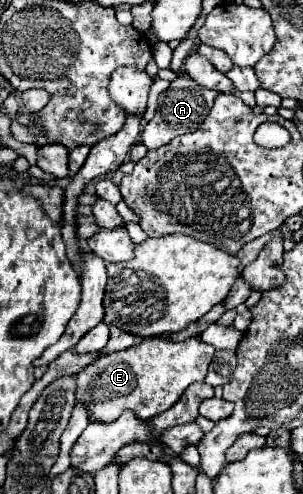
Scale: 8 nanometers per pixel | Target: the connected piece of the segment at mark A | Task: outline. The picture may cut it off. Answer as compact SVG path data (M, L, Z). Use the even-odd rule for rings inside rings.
M177 76L177 80L173 80L171 86L165 92L159 94L157 112L155 112L153 120L149 120L147 126L143 128L141 142L147 148L159 148L163 144L169 144L175 136L189 134L189 132L197 130L203 124L205 116L209 114L215 96L217 96L217 92L211 92L207 88L201 88L195 80L189 80L187 76Z

